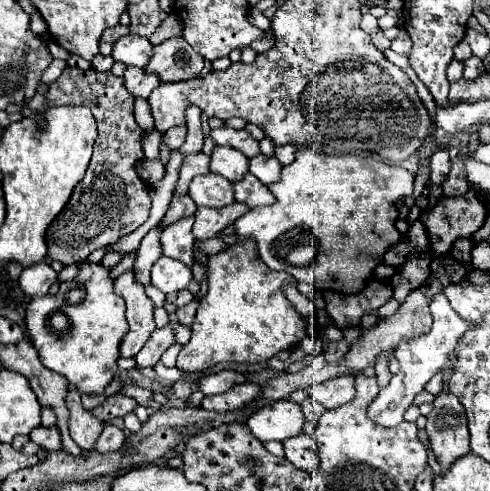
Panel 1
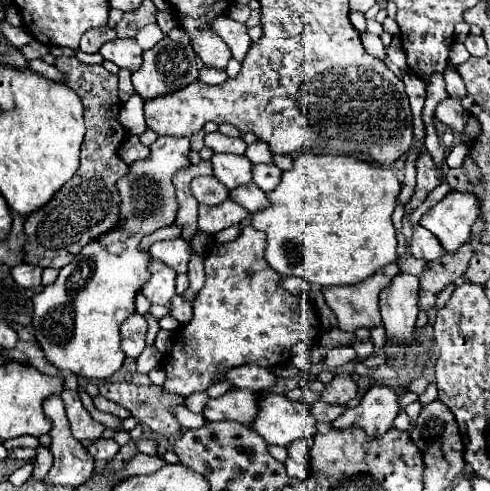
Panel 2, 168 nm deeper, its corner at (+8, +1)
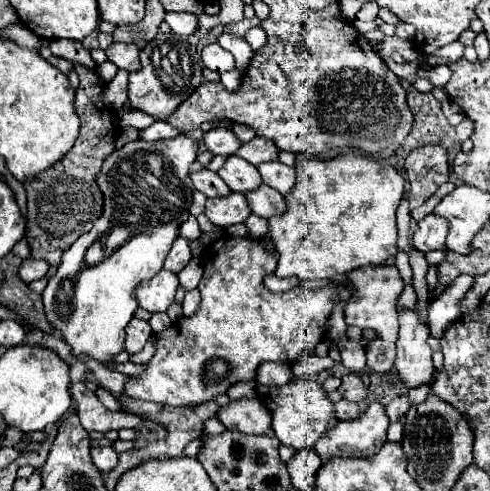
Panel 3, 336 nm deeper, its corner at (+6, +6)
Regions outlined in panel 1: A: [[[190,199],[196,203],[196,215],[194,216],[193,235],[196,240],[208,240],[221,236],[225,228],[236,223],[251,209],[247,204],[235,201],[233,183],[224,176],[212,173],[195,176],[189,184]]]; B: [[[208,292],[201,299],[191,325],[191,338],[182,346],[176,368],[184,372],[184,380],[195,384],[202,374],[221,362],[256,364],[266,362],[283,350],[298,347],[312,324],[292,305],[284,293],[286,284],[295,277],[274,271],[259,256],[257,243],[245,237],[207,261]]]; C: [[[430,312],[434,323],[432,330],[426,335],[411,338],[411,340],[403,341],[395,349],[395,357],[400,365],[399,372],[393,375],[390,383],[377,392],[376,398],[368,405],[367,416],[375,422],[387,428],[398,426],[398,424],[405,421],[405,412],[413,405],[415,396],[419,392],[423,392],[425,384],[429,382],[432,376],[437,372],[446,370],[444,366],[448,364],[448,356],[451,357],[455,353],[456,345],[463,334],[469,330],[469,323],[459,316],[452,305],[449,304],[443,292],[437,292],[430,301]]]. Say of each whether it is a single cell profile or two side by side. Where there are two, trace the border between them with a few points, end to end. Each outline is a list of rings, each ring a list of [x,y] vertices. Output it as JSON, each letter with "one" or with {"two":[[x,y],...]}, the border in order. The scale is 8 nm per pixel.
{"A":{"two":[[234,202],[221,207],[199,207]]},"B":"one","C":"one"}

